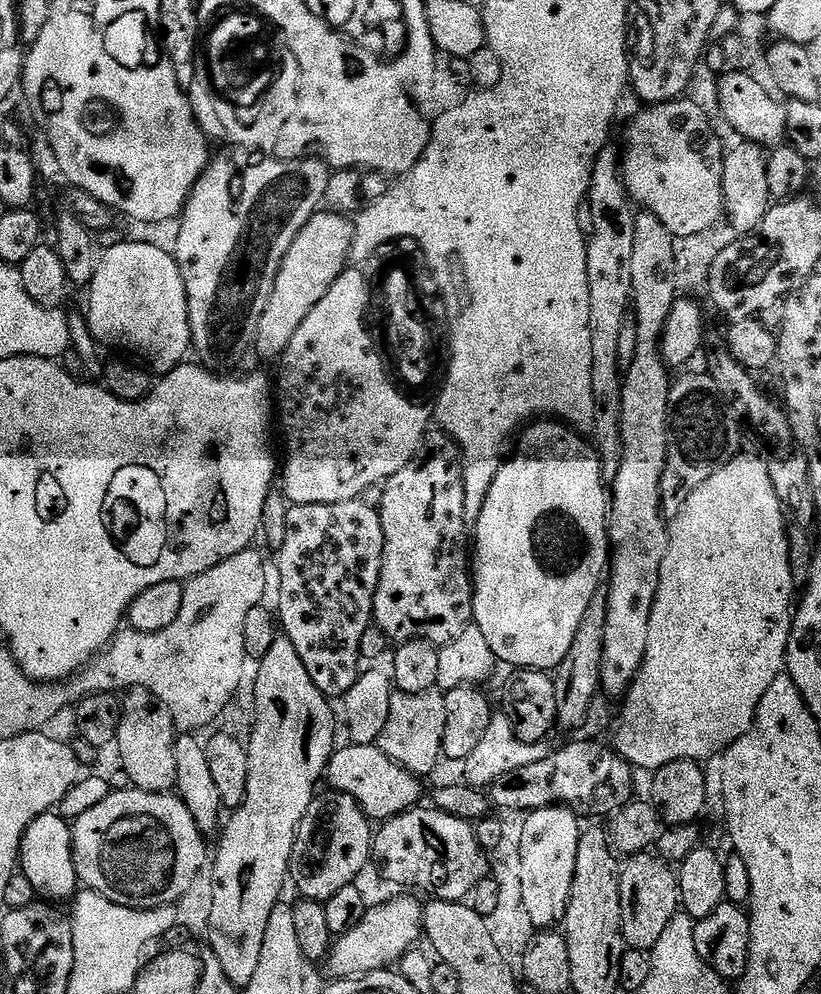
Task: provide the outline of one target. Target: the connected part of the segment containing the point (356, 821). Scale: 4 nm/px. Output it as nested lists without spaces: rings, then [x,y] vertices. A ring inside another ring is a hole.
[[[331,790],[321,791],[312,799],[296,831],[288,876],[296,883],[305,900],[323,902],[338,890],[349,887],[369,859],[374,835],[373,825],[354,802],[352,796]]]

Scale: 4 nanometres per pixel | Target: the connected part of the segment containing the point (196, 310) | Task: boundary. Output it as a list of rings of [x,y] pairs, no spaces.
[[[224,148],[220,153],[213,155],[208,161],[208,168],[198,178],[198,182],[192,188],[188,201],[184,204],[184,211],[178,217],[180,229],[176,232],[176,248],[174,255],[176,265],[180,268],[182,282],[186,286],[186,298],[188,299],[188,325],[192,335],[192,348],[197,352],[199,363],[209,370],[224,374],[239,362],[240,356],[236,351],[240,348],[240,343],[244,340],[244,335],[251,333],[256,326],[256,319],[262,314],[262,310],[268,301],[270,290],[276,281],[278,270],[282,266],[282,258],[286,258],[286,250],[290,250],[290,242],[294,242],[296,235],[310,222],[310,218],[315,216],[321,205],[324,204],[324,195],[330,169],[322,160],[315,158],[305,158],[303,160],[278,160],[273,158],[263,158],[257,164],[252,164],[252,158],[248,154],[238,154],[234,148]]]

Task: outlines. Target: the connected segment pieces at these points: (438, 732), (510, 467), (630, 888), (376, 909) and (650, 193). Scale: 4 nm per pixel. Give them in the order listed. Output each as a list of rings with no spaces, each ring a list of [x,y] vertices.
[[[393,691],[388,698],[384,729],[378,746],[404,771],[413,772],[417,778],[425,778],[435,770],[436,763],[442,760],[443,710],[444,697],[439,691],[418,694]]]
[[[560,422],[529,423],[519,433],[520,445],[516,448],[516,456],[509,455],[501,463],[498,474],[486,494],[486,500],[482,502],[482,510],[474,522],[476,549],[471,549],[470,552],[474,627],[482,630],[482,638],[486,638],[486,646],[490,646],[497,661],[501,665],[509,664],[507,667],[512,670],[551,673],[559,669],[560,663],[570,650],[570,642],[574,642],[574,634],[578,634],[578,622],[582,622],[582,614],[586,614],[586,606],[590,606],[594,594],[601,587],[602,577],[610,564],[610,545],[606,529],[606,481],[600,475],[600,458],[596,454],[595,447],[585,437],[584,441],[582,437],[575,436],[572,432],[575,431],[571,427]]]
[[[637,854],[623,861],[620,878],[620,933],[632,950],[650,950],[662,938],[662,930],[670,926],[670,918],[678,914],[680,890],[678,876],[655,854]]]
[[[396,896],[393,900],[386,901],[385,904],[374,905],[373,908],[371,905],[365,911],[364,917],[349,932],[335,937],[326,956],[326,965],[328,964],[329,970],[333,972],[333,977],[355,978],[364,976],[368,972],[383,972],[391,969],[415,945],[412,943],[418,938],[421,939],[421,911],[421,903],[418,904],[408,896]]]
[[[689,98],[679,100],[668,100],[665,104],[653,104],[651,106],[641,107],[641,112],[633,118],[628,124],[628,129],[624,132],[624,148],[622,147],[622,171],[624,174],[624,189],[628,191],[628,199],[633,205],[639,206],[643,211],[654,214],[666,230],[670,230],[673,238],[689,237],[693,238],[703,232],[711,233],[716,227],[715,224],[721,223],[724,216],[724,195],[722,194],[722,170],[724,169],[725,145],[720,145],[720,140],[716,137],[716,132],[712,129],[712,124],[708,121],[708,116]]]

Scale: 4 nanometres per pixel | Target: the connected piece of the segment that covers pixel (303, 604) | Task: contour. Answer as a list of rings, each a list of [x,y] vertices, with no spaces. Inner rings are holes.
[[[357,498],[347,500],[346,502],[334,502],[333,504],[294,504],[287,509],[285,514],[285,537],[282,546],[275,553],[276,572],[280,575],[280,616],[278,612],[278,624],[282,629],[283,635],[288,637],[288,641],[298,652],[298,658],[301,659],[302,666],[306,668],[306,674],[310,676],[310,682],[325,697],[335,698],[343,697],[344,693],[354,686],[358,675],[359,639],[362,634],[370,627],[370,617],[372,614],[372,599],[376,593],[376,580],[380,576],[380,549],[382,541],[380,539],[380,513],[375,507],[363,504],[363,499]]]

